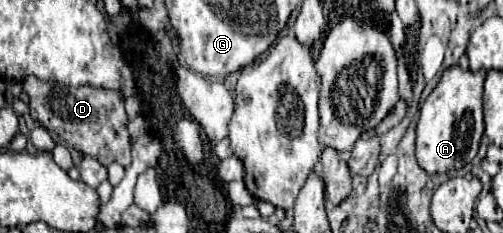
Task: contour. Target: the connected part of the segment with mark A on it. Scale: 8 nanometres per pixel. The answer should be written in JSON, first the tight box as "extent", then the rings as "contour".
{"extent":[417,64,485,174],"contour":[[[459,64],[443,70],[439,84],[421,106],[417,124],[417,160],[425,172],[443,174],[463,168],[477,154],[483,136],[483,82],[485,72],[471,72]]]}

